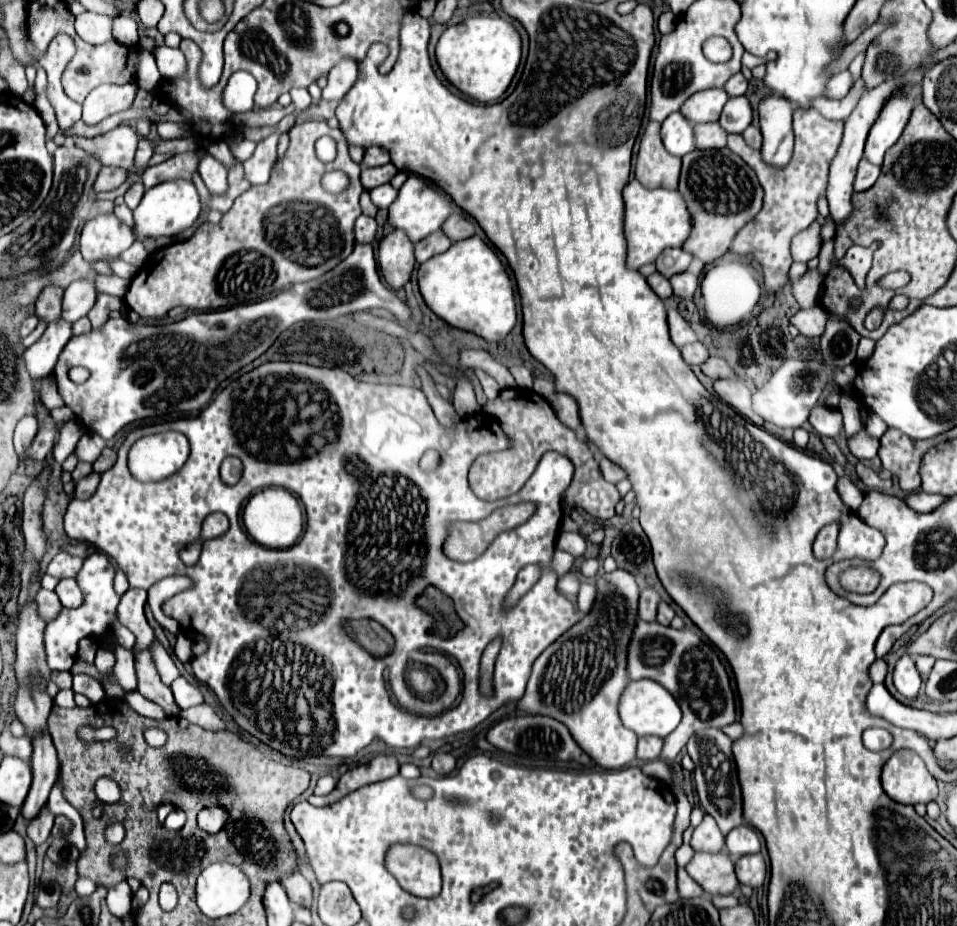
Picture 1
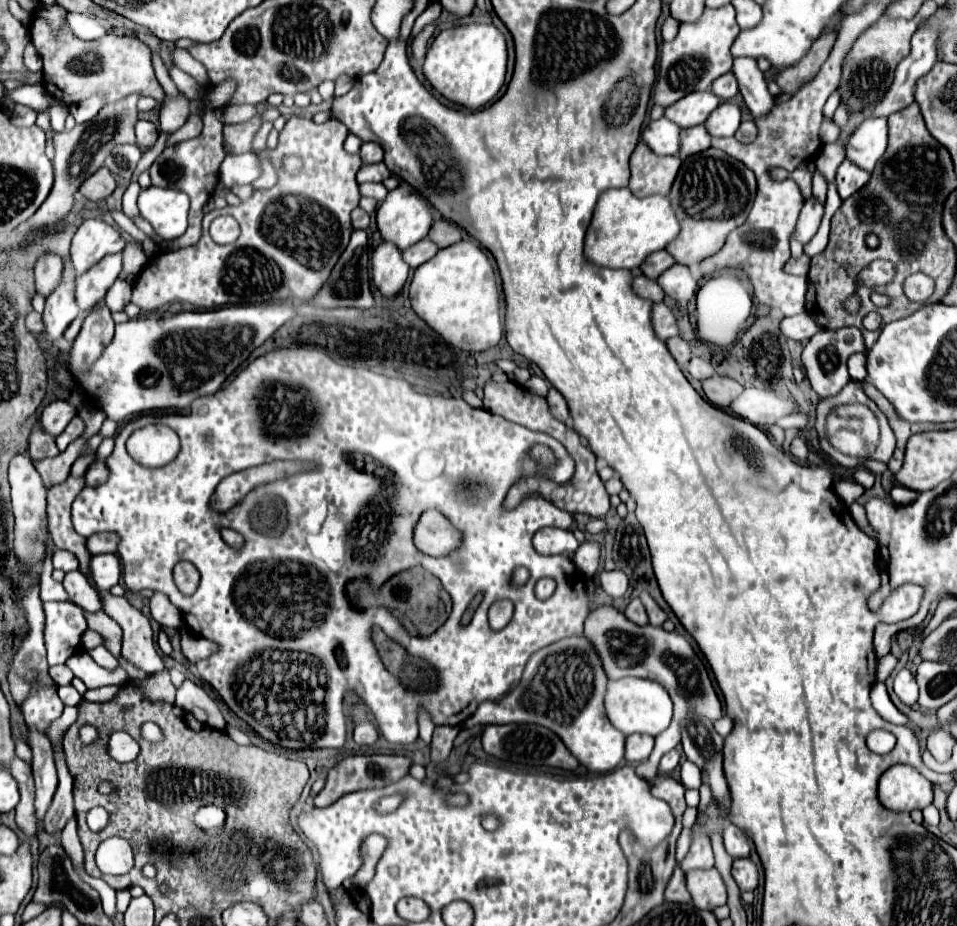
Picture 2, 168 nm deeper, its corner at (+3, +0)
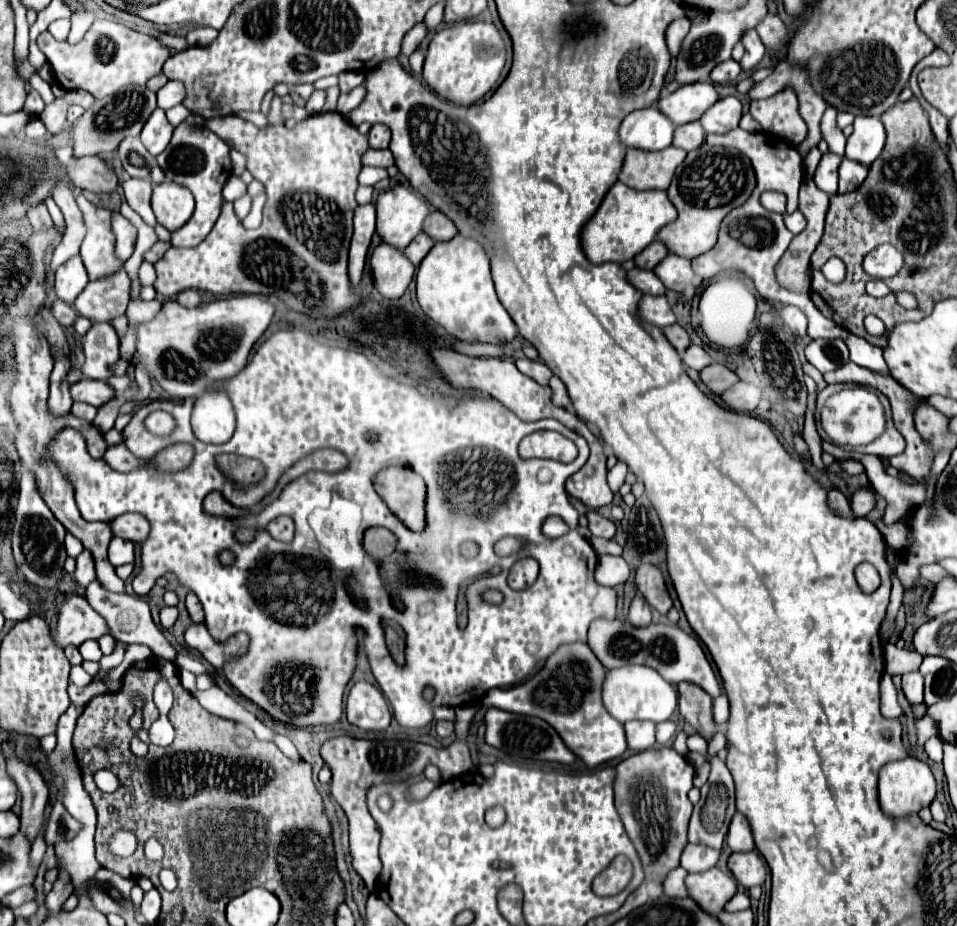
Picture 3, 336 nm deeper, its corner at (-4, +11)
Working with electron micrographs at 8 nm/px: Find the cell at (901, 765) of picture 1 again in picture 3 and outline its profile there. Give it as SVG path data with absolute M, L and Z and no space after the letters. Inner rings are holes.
M915 755L887 763L879 773L879 803L885 815L899 819L913 813L919 813L923 807L929 807L935 799L935 777L927 763L919 761Z

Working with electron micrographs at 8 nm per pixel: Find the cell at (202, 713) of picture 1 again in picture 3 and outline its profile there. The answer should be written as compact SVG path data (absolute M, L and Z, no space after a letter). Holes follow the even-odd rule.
M276 737L274 740L275 744L279 749L290 759L293 761L300 761L301 756L294 746L294 744L288 738L278 738Z

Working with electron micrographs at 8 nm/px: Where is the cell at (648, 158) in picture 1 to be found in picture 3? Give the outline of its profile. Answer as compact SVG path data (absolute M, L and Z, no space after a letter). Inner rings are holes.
M667 147L661 151L639 151L627 149L625 161L619 173L619 181L637 189L667 189L675 169L685 159L685 151L677 147Z

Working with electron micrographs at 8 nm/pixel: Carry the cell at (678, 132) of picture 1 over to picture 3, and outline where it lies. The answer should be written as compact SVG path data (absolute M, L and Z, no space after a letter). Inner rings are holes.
M653 105L647 109L639 109L629 113L619 129L619 141L625 147L643 149L643 151L659 151L671 145L675 125Z

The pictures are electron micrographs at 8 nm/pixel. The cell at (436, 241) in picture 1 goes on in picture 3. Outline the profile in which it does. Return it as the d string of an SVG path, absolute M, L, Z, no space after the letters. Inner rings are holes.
M419 233L419 237L415 237L415 241L411 241L411 245L403 253L409 261L413 261L415 267L419 267L419 263L423 261L423 257L429 253L429 249L433 245L435 245L435 241L431 237L427 237L425 233Z

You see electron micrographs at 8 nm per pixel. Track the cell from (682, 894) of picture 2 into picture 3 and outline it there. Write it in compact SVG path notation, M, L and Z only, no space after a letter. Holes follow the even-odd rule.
M675 867L663 881L663 893L667 897L687 897L685 877L687 877L687 871L683 867Z

